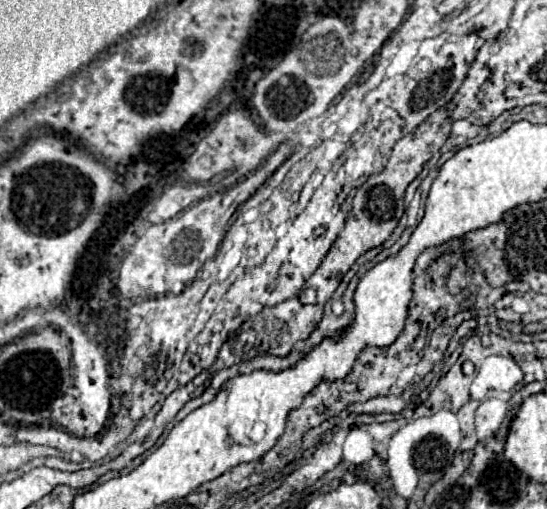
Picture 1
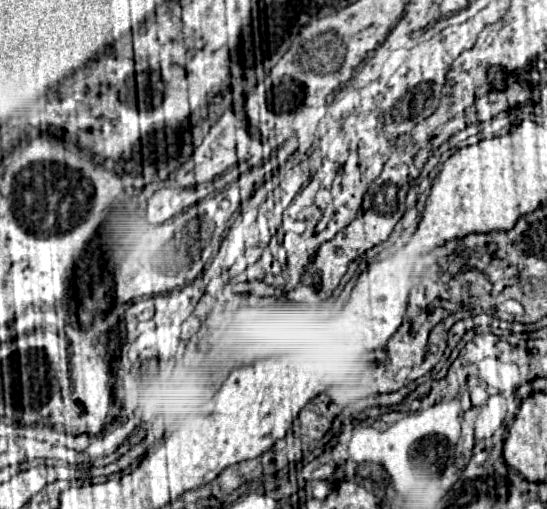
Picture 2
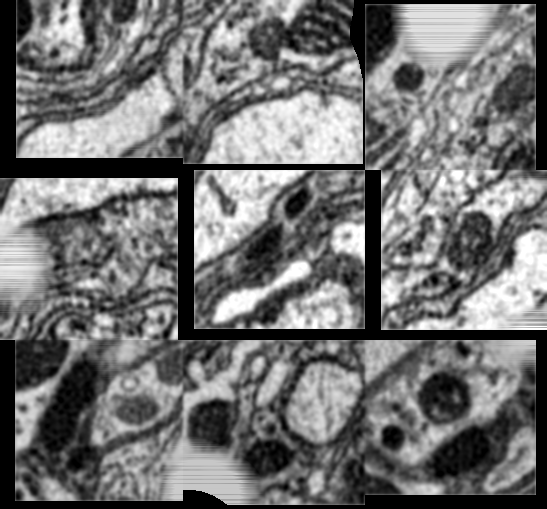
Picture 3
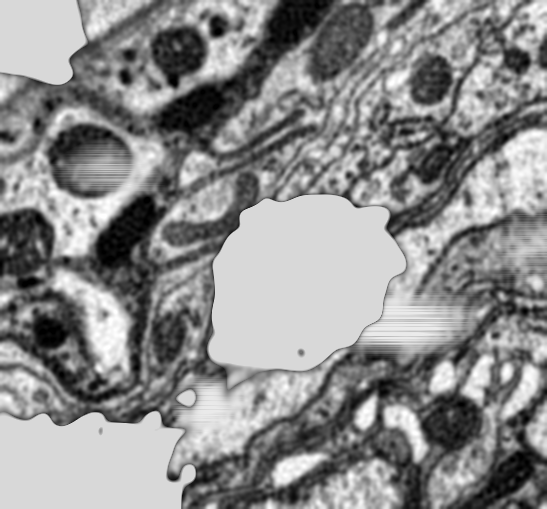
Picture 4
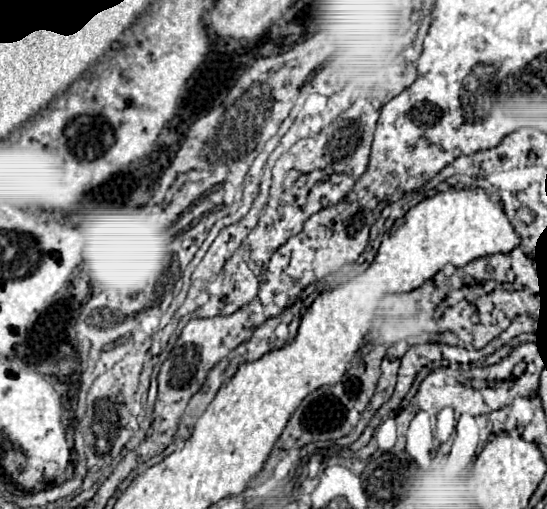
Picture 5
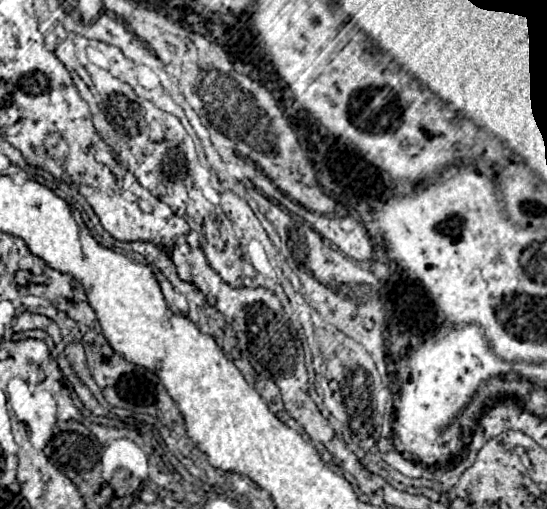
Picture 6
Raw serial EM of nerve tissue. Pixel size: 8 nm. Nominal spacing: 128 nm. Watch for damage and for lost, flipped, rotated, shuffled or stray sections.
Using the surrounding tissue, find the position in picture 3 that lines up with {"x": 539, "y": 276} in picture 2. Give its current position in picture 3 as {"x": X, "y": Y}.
{"x": 127, "y": 253}

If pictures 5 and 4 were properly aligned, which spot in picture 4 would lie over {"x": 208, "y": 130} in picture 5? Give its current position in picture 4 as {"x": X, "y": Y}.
{"x": 296, "y": 54}

